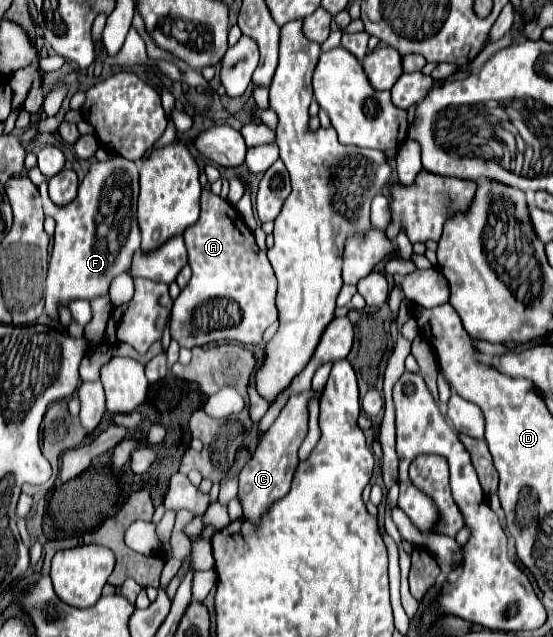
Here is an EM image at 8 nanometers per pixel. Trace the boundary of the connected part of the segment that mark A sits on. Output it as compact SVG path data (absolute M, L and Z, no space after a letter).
M209 188L201 194L201 216L199 220L183 232L189 266L193 276L189 284L181 290L173 304L173 318L171 318L171 338L179 342L179 346L193 348L205 346L217 340L237 340L243 344L259 344L263 330L277 322L277 308L275 308L275 272L265 256L265 252L255 244L253 232L245 226L241 214L233 204L215 196Z

